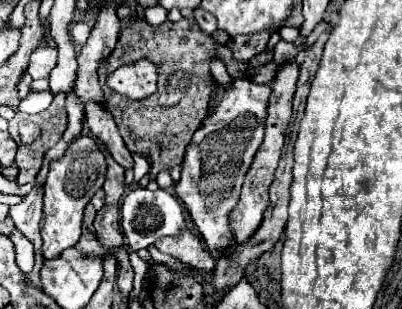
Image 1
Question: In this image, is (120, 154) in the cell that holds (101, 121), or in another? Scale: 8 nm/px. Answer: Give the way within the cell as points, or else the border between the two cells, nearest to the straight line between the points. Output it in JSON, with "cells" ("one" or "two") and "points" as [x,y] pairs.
{"cells":"one","points":[[114,136]]}

